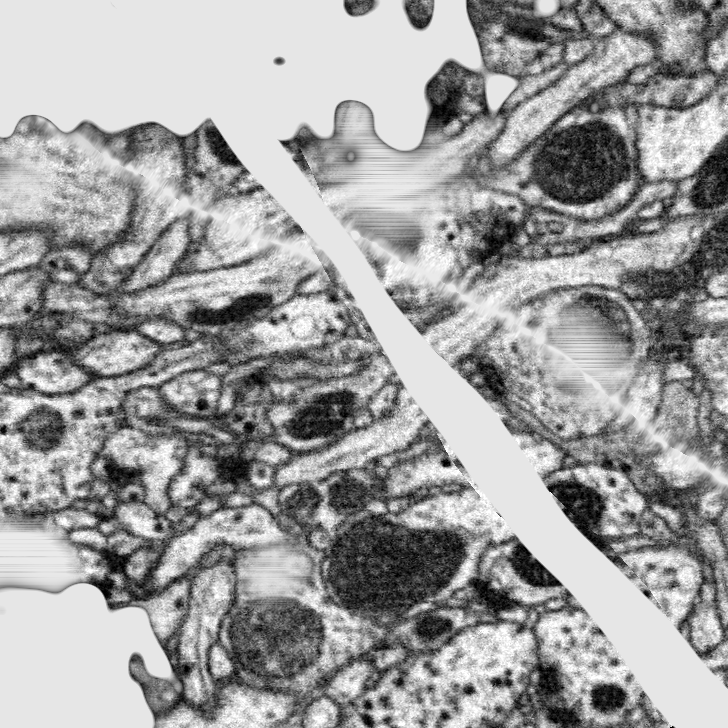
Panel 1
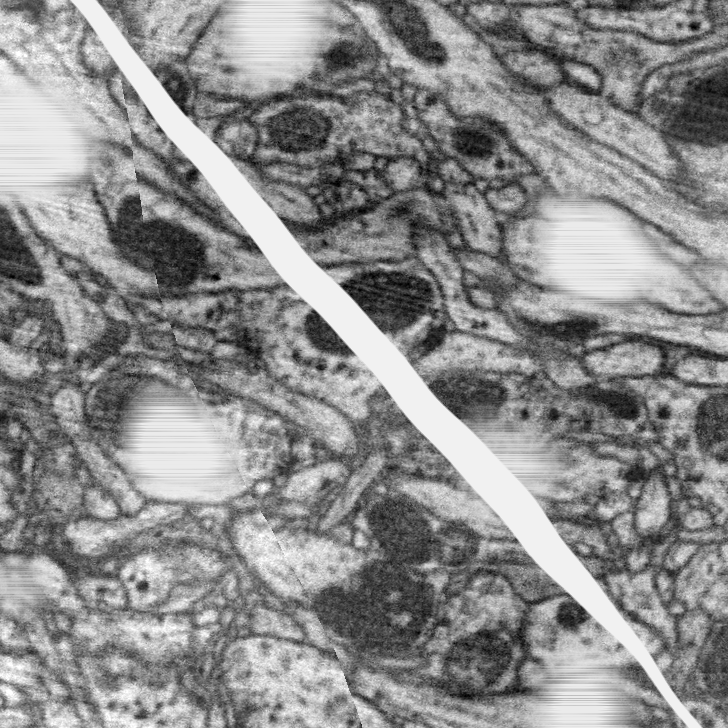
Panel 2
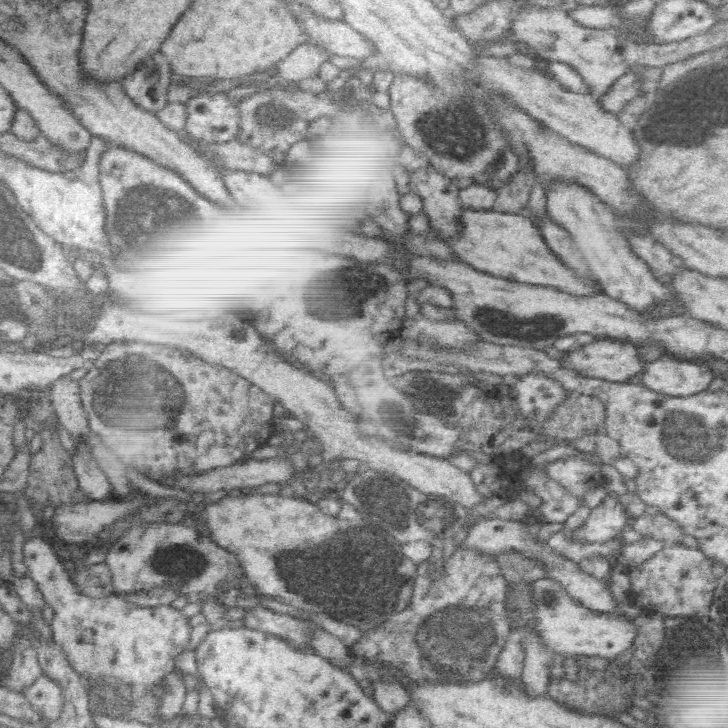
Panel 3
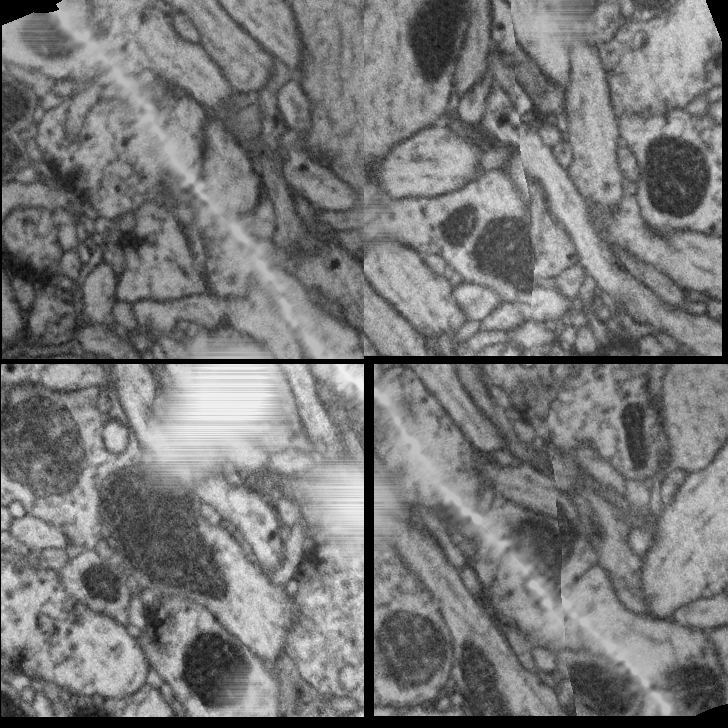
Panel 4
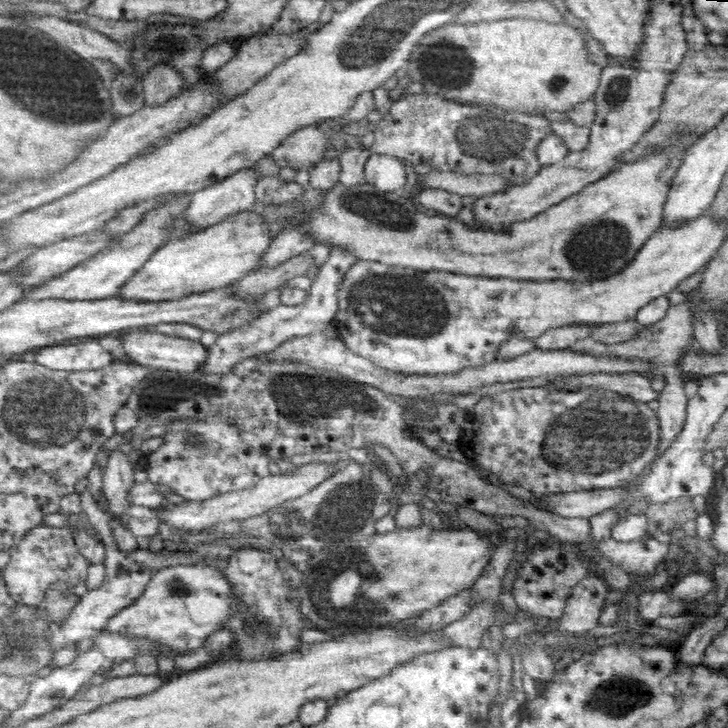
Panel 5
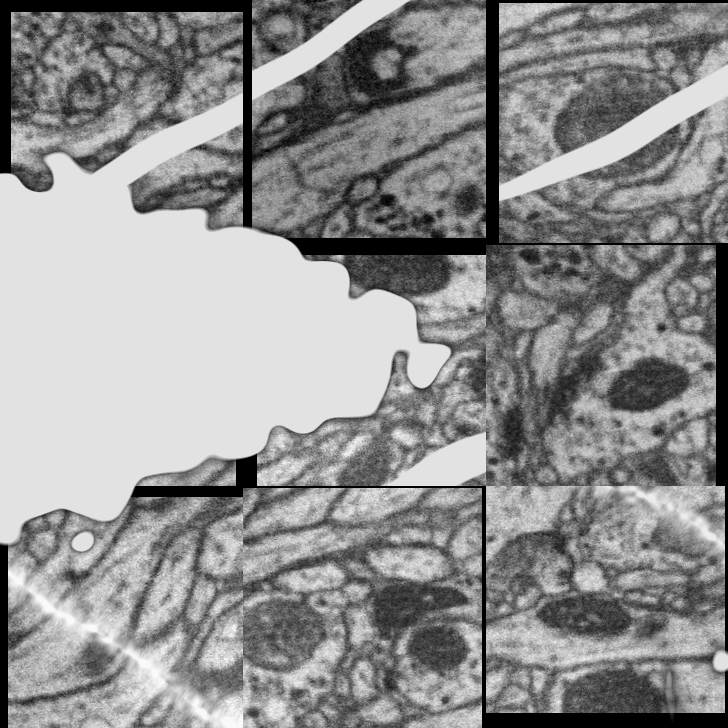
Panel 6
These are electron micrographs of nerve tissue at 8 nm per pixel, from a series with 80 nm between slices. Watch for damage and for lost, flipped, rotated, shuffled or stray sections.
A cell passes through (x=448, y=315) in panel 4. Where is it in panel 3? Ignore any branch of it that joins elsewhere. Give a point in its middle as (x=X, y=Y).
(x=504, y=245)

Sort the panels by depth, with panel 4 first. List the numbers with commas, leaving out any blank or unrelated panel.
4, 1, 3, 2, 5, 6

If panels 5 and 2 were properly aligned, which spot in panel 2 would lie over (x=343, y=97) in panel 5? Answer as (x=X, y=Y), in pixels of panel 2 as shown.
(x=447, y=99)

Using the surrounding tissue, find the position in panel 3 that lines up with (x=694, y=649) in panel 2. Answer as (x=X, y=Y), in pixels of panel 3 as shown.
(x=655, y=647)

